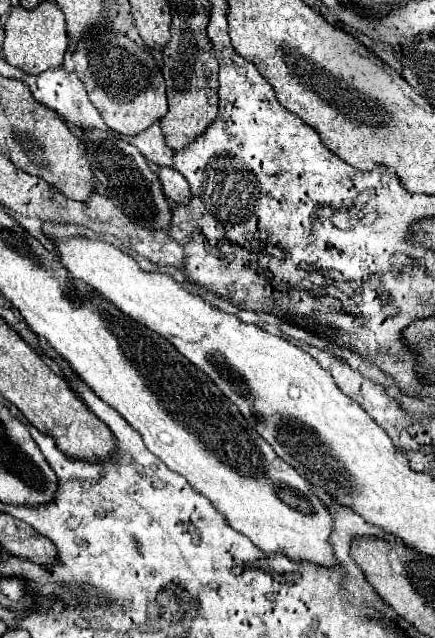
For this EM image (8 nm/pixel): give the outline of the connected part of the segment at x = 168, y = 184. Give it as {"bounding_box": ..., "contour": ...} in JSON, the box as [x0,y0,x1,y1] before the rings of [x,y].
{"bounding_box":[158,166,190,204],"contour":[[[158,166],[158,178],[160,178],[160,184],[164,188],[164,194],[172,202],[188,204],[190,188],[188,188],[188,184],[186,184],[186,180],[184,180],[184,176],[180,172],[176,172],[170,166]]]}

